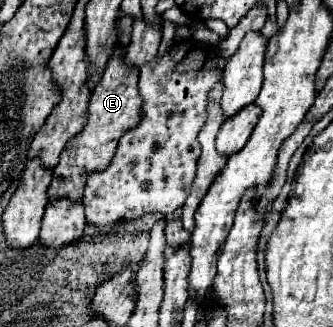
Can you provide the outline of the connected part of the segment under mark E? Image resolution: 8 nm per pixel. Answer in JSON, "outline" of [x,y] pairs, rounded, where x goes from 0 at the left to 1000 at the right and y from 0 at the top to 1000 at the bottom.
{"outline":[[[354,177],[354,190],[324,190],[300,257],[276,275],[264,324],[264,373],[252,398],[228,410],[216,428],[204,428],[192,465],[180,471],[180,495],[156,526],[162,538],[144,575],[144,618],[168,618],[180,606],[234,618],[246,606],[264,538],[276,526],[300,526],[336,495],[354,428],[390,385],[408,385],[420,361],[420,324],[426,300],[414,287],[414,214],[366,202],[366,177]]]}

